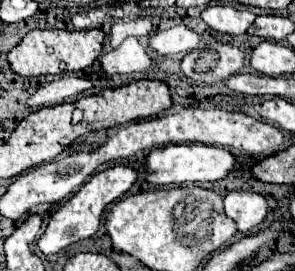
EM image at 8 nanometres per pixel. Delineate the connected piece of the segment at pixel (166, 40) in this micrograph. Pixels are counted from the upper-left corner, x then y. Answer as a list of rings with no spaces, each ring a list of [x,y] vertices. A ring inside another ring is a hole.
[[[179,24],[155,34],[149,42],[149,48],[163,56],[183,56],[195,50],[197,44],[199,44],[199,34],[189,30],[185,24]]]

